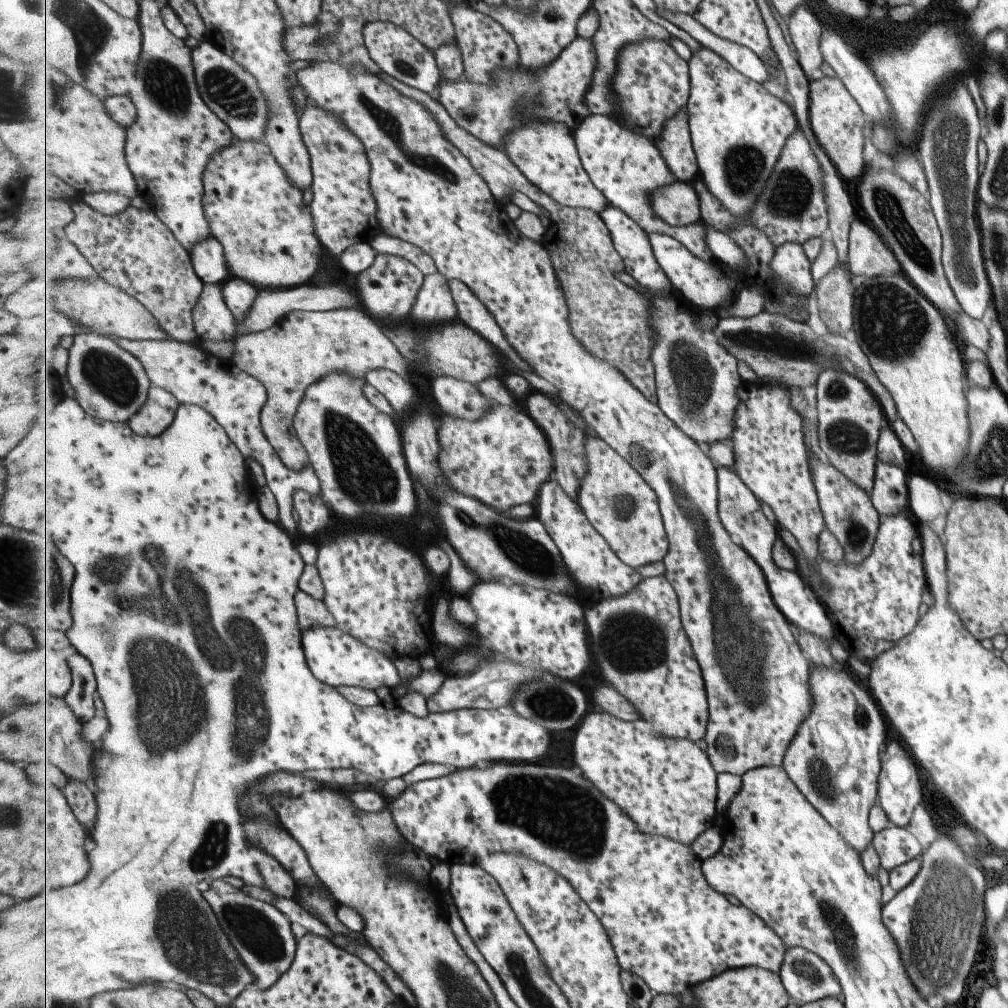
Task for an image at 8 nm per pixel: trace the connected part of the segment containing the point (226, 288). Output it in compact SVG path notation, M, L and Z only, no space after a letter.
M235 275L223 283L223 296L237 320L243 320L247 312L251 312L255 300L259 298L259 292L259 287Z

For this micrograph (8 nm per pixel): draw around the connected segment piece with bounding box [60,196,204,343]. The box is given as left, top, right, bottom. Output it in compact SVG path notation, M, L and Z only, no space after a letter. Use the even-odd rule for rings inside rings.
M79 196L70 202L72 217L60 224L61 231L79 250L83 256L90 260L93 268L99 272L105 282L121 288L146 306L161 324L161 328L175 341L191 343L199 341L193 312L199 303L199 296L203 294L204 282L195 270L191 255L187 249L171 232L171 228L155 214L150 208L135 208L130 205L127 210L117 216L105 216L91 208L87 202Z

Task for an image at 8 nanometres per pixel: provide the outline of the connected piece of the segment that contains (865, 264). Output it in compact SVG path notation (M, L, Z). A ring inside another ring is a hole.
M854 218L851 221L848 230L848 246L847 246L847 264L848 270L855 276L865 276L869 278L877 278L881 275L892 275L901 273L901 268L897 262L895 256L891 252L881 239L879 234L861 220Z

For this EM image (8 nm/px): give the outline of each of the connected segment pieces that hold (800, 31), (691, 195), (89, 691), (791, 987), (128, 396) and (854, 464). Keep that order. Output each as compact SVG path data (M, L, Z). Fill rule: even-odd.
M802 7L797 8L793 16L787 18L785 22L790 33L789 40L795 47L806 78L808 80L816 78L823 61L818 48L822 28L815 18Z
M677 181L671 186L657 188L650 196L651 208L671 226L691 226L702 220L702 199L693 183Z
M71 648L70 656L67 658L67 664L70 664L71 674L73 675L73 685L70 692L65 696L71 710L75 716L82 722L89 723L95 718L97 708L95 708L95 694L98 692L98 680L88 658L85 658L81 652Z
M803 947L787 948L779 974L792 1001L800 1007L827 996L841 998L841 985L829 965L822 957Z
M91 332L72 336L68 347L70 359L65 381L89 416L109 422L127 423L141 411L152 385L142 360L111 337Z
M831 368L821 370L813 387L817 401L816 433L819 448L827 456L829 464L869 495L874 480L876 442L879 430L886 422L875 396L855 376Z

